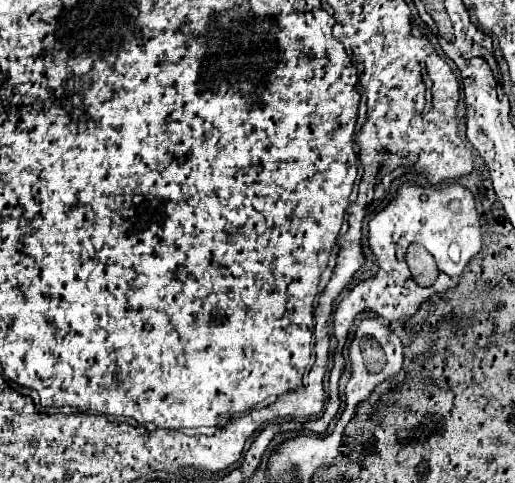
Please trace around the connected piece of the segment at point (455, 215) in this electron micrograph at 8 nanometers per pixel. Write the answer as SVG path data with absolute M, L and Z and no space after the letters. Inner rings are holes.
M403 184L399 188L397 198L381 212L373 216L369 222L369 246L379 262L379 272L375 278L357 284L337 306L333 316L333 330L337 338L337 352L334 353L333 367L329 374L329 400L321 418L307 422L307 430L315 434L323 434L337 414L341 400L339 400L339 376L341 376L346 362L343 358L343 346L349 336L349 328L357 314L373 312L383 320L389 322L407 322L419 310L419 306L429 300L433 294L443 294L455 288L461 280L461 272L465 266L479 254L483 240L481 240L481 224L479 214L475 208L473 194L459 184L449 184L441 188L421 188L417 184ZM411 244L421 244L427 252L433 254L439 268L439 278L435 286L421 288L411 278L411 272L405 262L405 252Z

